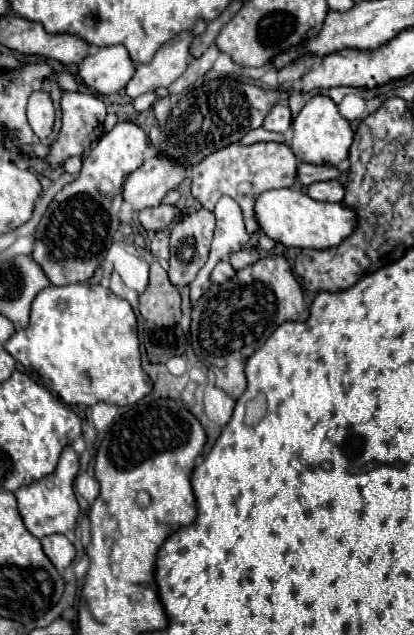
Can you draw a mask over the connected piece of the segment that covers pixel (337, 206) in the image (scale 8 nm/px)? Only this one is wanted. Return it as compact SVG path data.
M299 189L265 191L255 203L255 213L265 235L277 243L283 243L285 247L299 249L313 247L325 251L329 247L337 247L337 243L347 239L357 227L357 213L351 207L345 207L345 203L321 203Z

